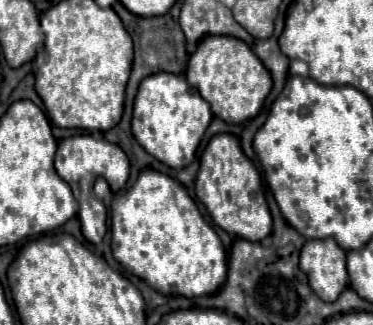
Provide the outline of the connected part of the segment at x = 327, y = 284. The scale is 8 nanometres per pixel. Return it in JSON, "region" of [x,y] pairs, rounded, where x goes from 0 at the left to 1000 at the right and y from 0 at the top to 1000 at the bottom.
{"region":[[[828,738],[807,769],[802,818],[823,843],[839,898],[871,929],[898,929],[936,874],[925,788],[930,775],[898,738]]]}

